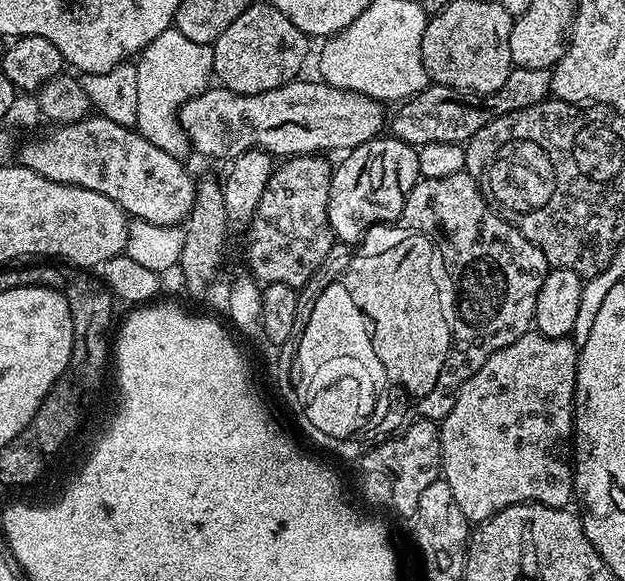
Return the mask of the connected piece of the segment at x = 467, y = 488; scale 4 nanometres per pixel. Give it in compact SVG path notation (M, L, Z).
M530 332L519 336L519 340L515 340L515 344L507 344L507 348L499 348L499 352L490 356L487 364L483 364L483 368L479 368L479 372L475 372L475 376L471 376L471 380L467 380L459 388L451 412L447 412L447 416L439 424L441 472L445 482L451 484L451 492L455 495L455 504L459 504L459 509L463 511L463 516L470 524L486 522L488 518L495 516L503 508L514 506L520 502L538 502L551 508L565 508L570 505L569 501L571 503L574 501L574 463L571 461L571 439L573 436L573 393L577 383L578 353L577 343L569 338L548 338L542 334Z

